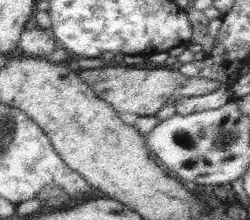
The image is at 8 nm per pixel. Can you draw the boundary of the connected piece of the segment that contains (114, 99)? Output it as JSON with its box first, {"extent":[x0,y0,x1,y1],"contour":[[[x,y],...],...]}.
{"extent":[79,66,218,116],"contour":[[[129,66],[100,67],[100,69],[84,69],[79,78],[90,86],[98,99],[106,101],[114,112],[132,113],[136,116],[153,116],[165,105],[166,100],[176,93],[181,99],[202,96],[213,92],[218,82],[204,77],[187,77],[178,73],[175,66],[170,68],[135,68]]]}

